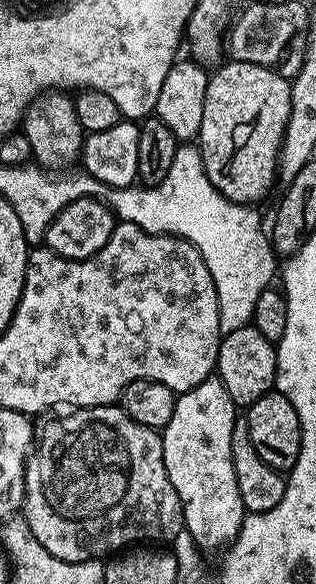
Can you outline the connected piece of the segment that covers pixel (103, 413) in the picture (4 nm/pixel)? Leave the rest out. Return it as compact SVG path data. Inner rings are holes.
M120 405L73 409L62 419L40 424L35 446L25 462L23 517L39 545L63 561L101 559L134 545L172 544L183 534L185 518L179 493L167 477L161 431L133 420Z

